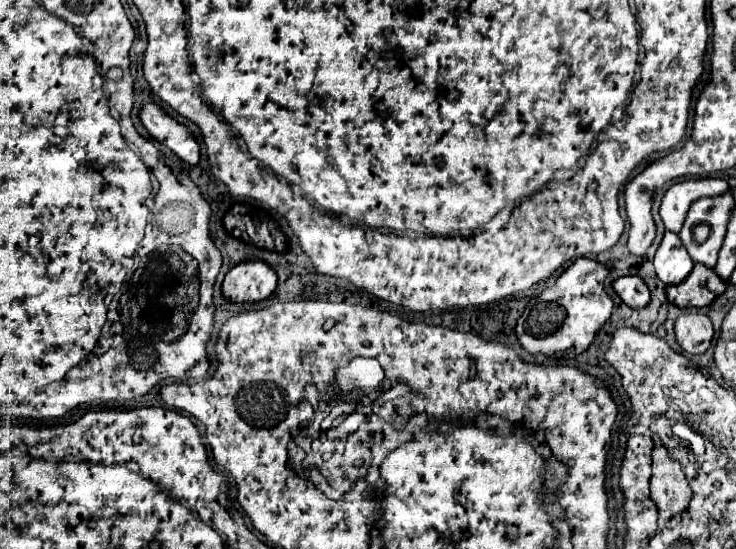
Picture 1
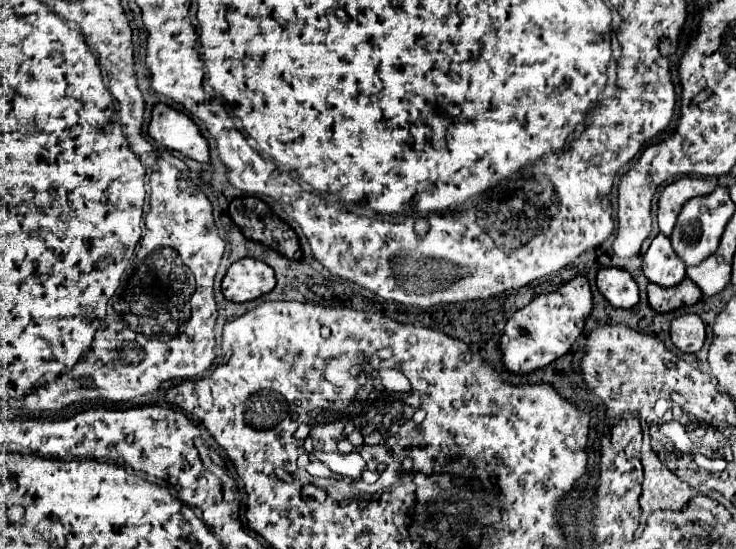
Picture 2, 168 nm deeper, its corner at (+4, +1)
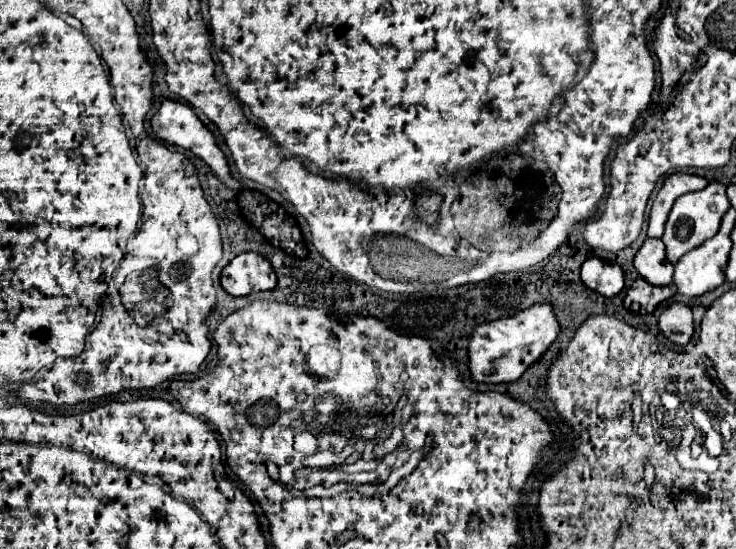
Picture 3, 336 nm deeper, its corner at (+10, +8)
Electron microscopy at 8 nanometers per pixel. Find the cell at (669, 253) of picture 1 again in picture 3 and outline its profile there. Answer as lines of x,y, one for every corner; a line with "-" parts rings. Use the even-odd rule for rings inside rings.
646,238
638,254
634,256
634,266
638,274
654,286
672,284
674,266
666,260
664,242
660,238

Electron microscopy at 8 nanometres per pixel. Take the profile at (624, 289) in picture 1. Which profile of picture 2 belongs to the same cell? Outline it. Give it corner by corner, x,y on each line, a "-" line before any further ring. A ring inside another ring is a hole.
602,269
598,271
596,285
602,291
602,295
620,309
632,309
640,301
640,291
636,281
630,277
624,269

